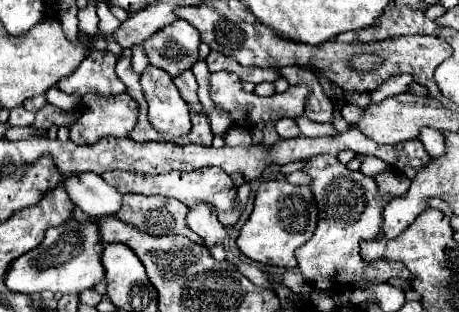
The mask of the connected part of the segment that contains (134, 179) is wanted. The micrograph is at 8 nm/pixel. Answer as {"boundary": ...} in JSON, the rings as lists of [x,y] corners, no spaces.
{"boundary":[[[204,167],[204,169],[196,169],[190,173],[184,171],[170,171],[164,175],[138,175],[138,173],[128,173],[128,171],[106,171],[104,181],[108,181],[110,185],[116,185],[120,193],[144,193],[144,195],[164,195],[164,197],[174,197],[186,205],[204,201],[204,203],[212,203],[218,211],[218,219],[220,223],[224,223],[224,227],[232,227],[238,223],[240,215],[242,215],[242,207],[236,203],[236,185],[232,183],[232,179],[228,175],[224,175],[224,171],[220,171],[218,167]]]}

